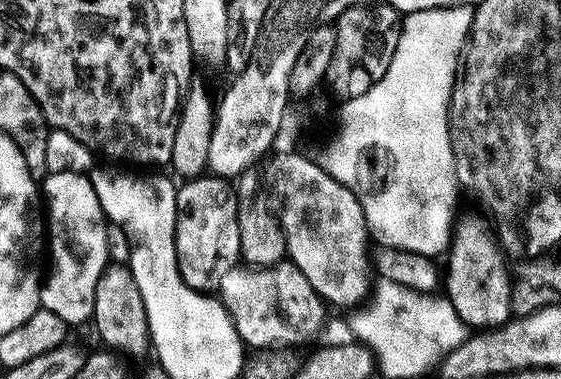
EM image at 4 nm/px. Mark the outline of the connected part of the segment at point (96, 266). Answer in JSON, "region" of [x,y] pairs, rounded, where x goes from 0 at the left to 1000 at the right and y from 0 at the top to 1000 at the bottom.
{"region":[[[87,454],[75,475],[75,517],[82,530],[82,623],[89,636],[89,675],[93,665],[93,720],[84,720],[82,736],[77,741],[71,765],[71,807],[82,818],[89,818],[89,828],[103,828],[103,839],[111,839],[123,860],[135,855],[159,852],[164,844],[164,821],[168,818],[168,776],[175,765],[175,734],[182,728],[187,707],[193,704],[196,689],[193,681],[193,594],[194,583],[182,554],[182,533],[175,533],[175,512],[168,512],[168,491],[162,472],[148,454]]]}

